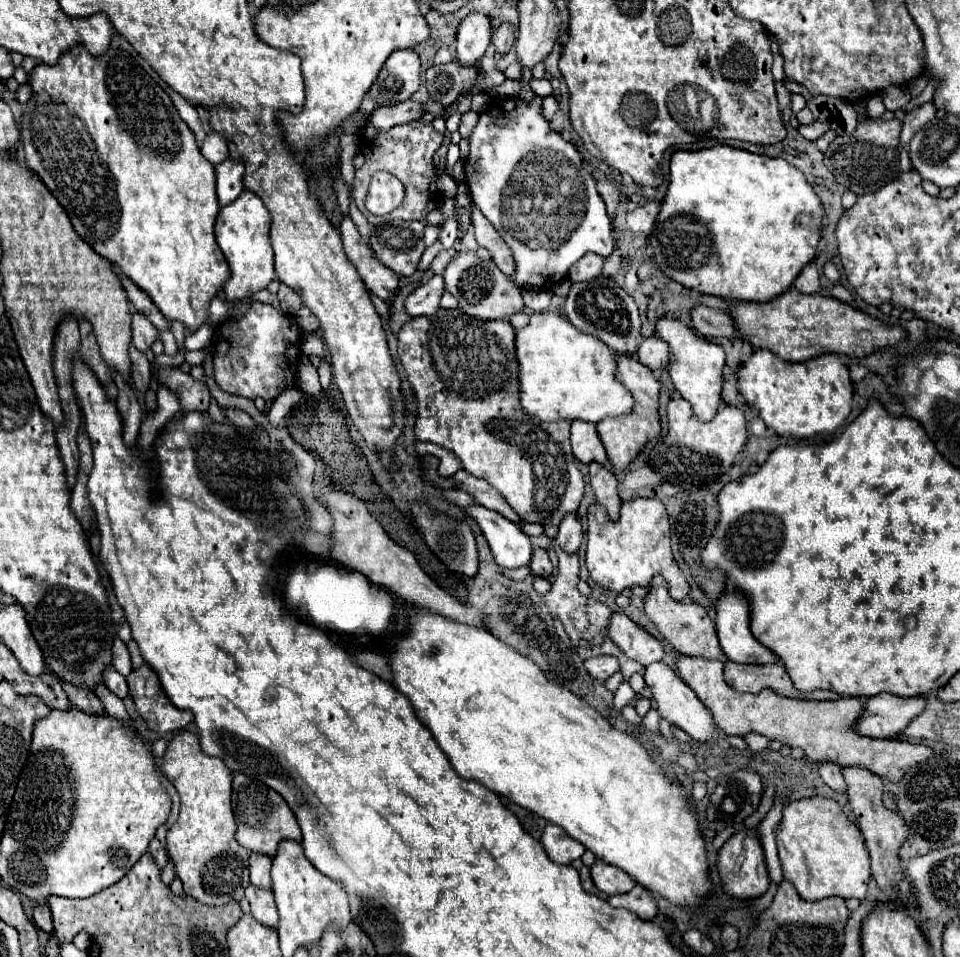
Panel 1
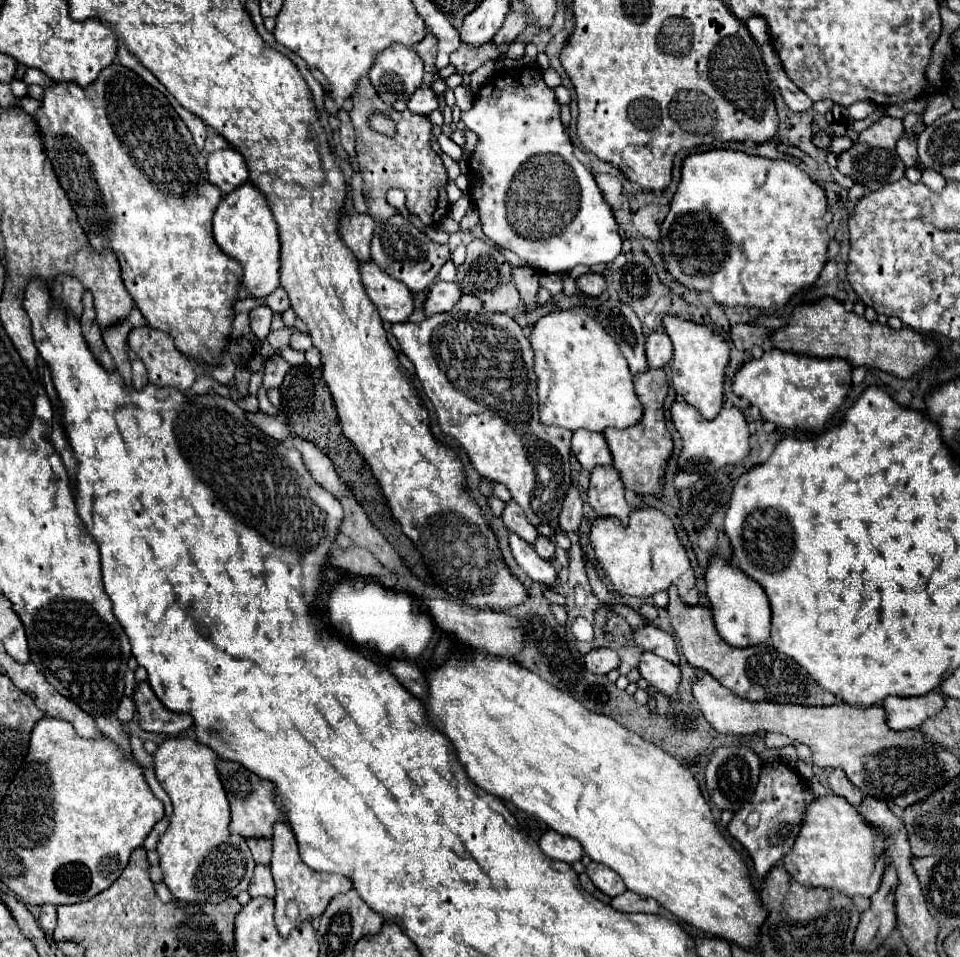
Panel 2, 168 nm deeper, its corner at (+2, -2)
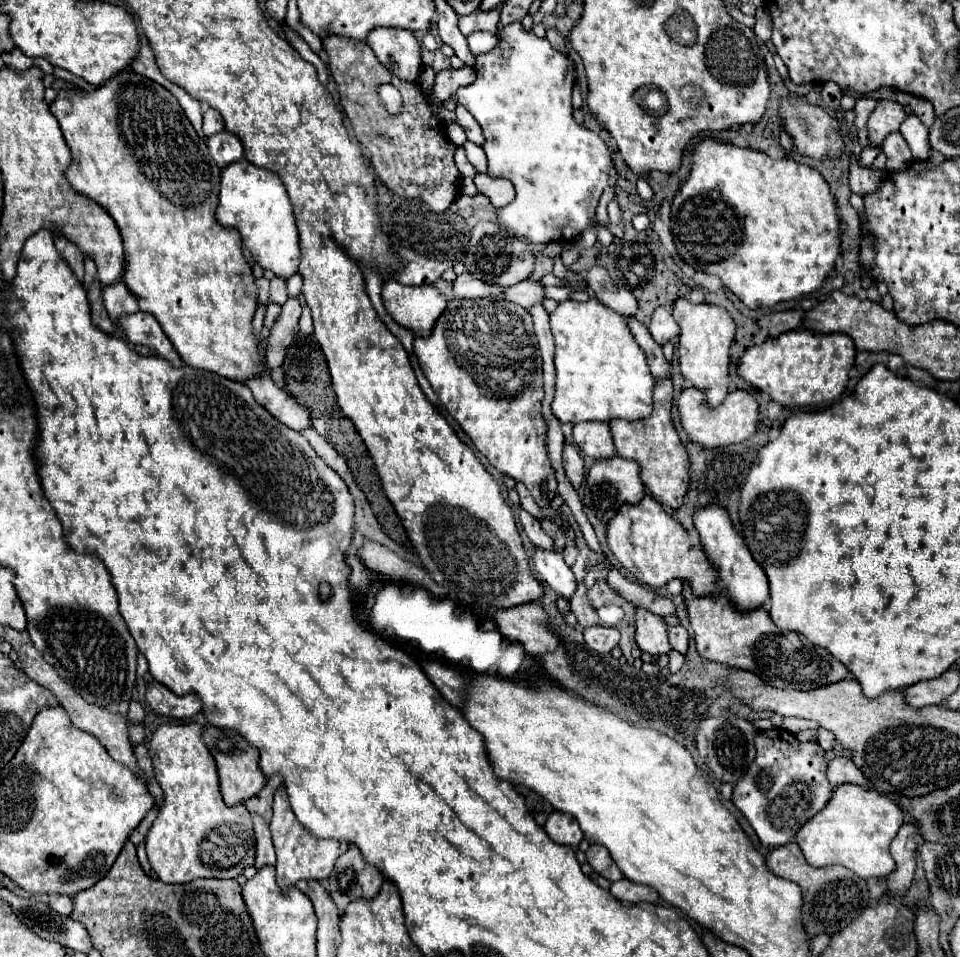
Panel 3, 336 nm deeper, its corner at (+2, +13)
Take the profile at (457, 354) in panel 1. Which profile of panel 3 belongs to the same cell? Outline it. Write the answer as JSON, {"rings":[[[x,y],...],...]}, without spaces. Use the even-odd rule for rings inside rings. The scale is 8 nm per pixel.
{"rings":[[[454,300],[438,318],[428,338],[416,338],[414,352],[420,368],[442,406],[460,424],[478,452],[502,474],[524,482],[538,506],[546,506],[556,496],[556,476],[546,454],[546,424],[542,418],[542,360],[536,348],[536,334],[528,310],[506,300]]]}

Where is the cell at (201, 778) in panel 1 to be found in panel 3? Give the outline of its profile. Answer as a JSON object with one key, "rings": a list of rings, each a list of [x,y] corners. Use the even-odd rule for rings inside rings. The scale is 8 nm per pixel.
{"rings":[[[162,724],[150,738],[148,750],[154,764],[154,778],[164,790],[164,806],[158,812],[152,828],[146,834],[146,852],[152,870],[158,874],[162,882],[168,884],[186,884],[194,878],[236,878],[242,874],[246,866],[254,864],[256,856],[256,840],[252,828],[250,812],[238,806],[226,806],[220,788],[218,788],[218,772],[202,742],[202,726],[200,724]]]}

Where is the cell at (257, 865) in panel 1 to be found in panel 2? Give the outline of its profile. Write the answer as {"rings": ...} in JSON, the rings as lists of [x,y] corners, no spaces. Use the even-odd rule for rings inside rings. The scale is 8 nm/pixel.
{"rings":[[[248,839],[248,847],[252,851],[256,865],[270,865],[270,853],[272,853],[270,839]]]}

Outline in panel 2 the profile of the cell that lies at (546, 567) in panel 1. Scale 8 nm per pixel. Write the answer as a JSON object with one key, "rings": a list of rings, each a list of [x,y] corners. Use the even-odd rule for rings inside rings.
{"rings":[[[540,535],[532,547],[544,561],[554,561],[554,543],[548,537]]]}

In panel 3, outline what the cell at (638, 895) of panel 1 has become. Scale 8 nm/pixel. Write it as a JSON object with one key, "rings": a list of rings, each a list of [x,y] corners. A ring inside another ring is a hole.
{"rings":[[[626,878],[614,882],[610,886],[610,894],[616,896],[618,900],[630,902],[630,904],[638,904],[638,902],[652,902],[652,904],[656,904],[660,900],[660,896],[658,896],[658,892],[654,888],[642,886],[642,884],[634,884],[634,882],[626,880]]]}

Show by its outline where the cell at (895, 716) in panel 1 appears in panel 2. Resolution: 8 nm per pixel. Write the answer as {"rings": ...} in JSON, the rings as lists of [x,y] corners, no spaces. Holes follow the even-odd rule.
{"rings":[[[938,691],[914,699],[888,697],[884,699],[882,707],[886,711],[888,727],[892,731],[904,731],[904,729],[916,729],[928,717],[936,715],[944,707],[944,697]]]}

